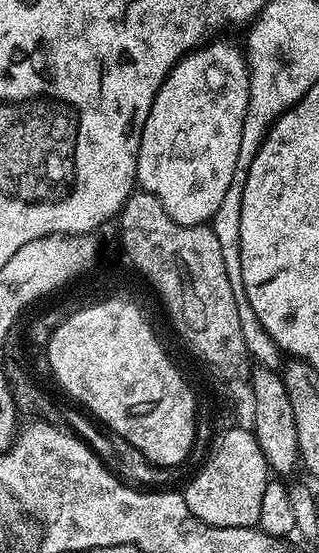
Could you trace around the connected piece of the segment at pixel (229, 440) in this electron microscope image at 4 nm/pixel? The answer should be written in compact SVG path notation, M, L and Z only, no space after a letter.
M245 427L227 429L223 434L220 432L203 462L199 474L188 483L187 489L182 490L189 511L213 527L258 526L261 499L269 480L269 466L252 430Z

